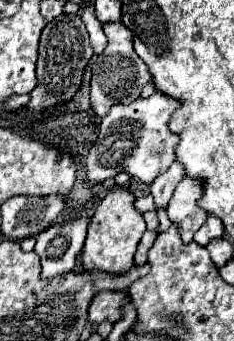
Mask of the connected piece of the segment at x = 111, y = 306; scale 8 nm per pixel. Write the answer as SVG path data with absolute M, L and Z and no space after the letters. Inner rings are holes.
M103 291L99 295L95 295L95 299L89 305L89 323L91 325L99 325L103 321L119 321L121 319L121 305L125 303L125 293L115 293L115 291Z

